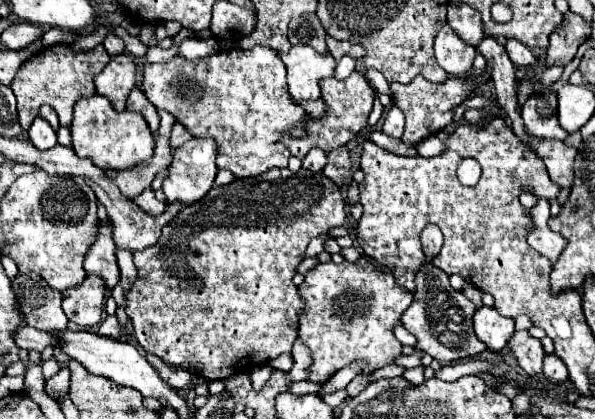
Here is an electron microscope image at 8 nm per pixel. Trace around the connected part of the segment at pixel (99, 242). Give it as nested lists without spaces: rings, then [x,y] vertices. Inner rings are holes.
[[[110,223],[100,225],[98,239],[92,245],[90,253],[86,255],[84,271],[86,271],[86,275],[102,277],[106,289],[112,289],[118,283],[118,279],[120,279],[120,271],[118,271],[114,249],[116,249],[116,245],[112,241],[112,227],[110,227]]]

